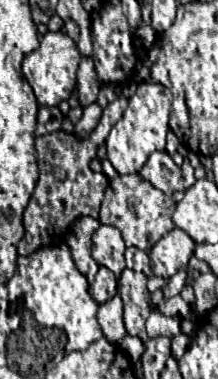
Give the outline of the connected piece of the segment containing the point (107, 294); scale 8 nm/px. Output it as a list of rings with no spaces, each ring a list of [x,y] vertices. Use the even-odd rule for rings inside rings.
[[[102,266],[98,270],[94,282],[92,282],[92,296],[94,296],[94,300],[98,304],[104,304],[106,300],[110,300],[116,294],[116,290],[118,290],[118,280],[116,280],[114,272]]]

